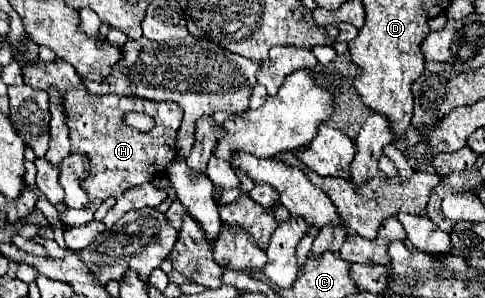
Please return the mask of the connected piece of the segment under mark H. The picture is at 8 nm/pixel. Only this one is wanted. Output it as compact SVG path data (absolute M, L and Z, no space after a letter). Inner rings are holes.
M38 59L32 67L24 67L24 81L36 89L48 89L54 85L60 89L64 99L64 109L68 115L70 127L70 143L72 151L90 155L92 167L90 175L84 181L84 189L88 195L106 199L120 197L128 187L134 187L142 181L152 181L156 175L162 175L166 165L176 159L176 131L182 123L182 107L176 103L152 103L148 99L132 97L132 95L94 95L86 89L84 79L78 71L64 63L44 63ZM126 111L144 111L155 119L155 126L148 133L134 131L124 125Z

